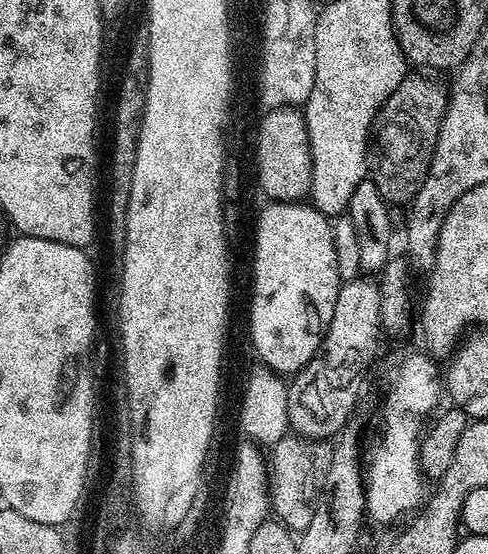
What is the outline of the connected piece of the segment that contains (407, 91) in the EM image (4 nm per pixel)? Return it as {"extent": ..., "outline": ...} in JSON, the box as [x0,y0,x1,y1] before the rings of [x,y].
{"extent":[369,73,448,205],"outline":[[[411,73],[403,78],[397,90],[379,108],[372,128],[369,165],[371,180],[384,201],[393,205],[406,204],[414,200],[419,192],[436,150],[448,96],[446,84],[435,79],[423,80],[421,76]]]}

